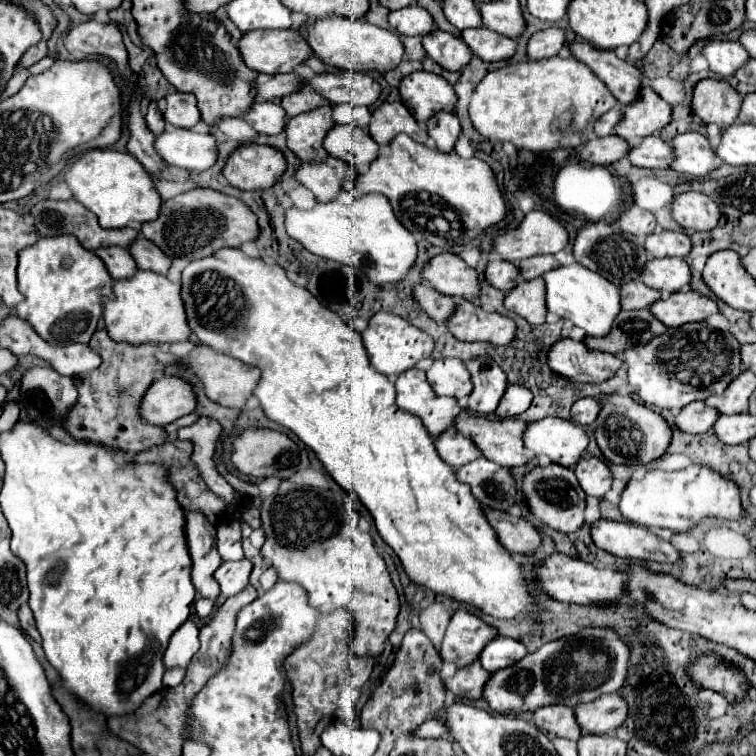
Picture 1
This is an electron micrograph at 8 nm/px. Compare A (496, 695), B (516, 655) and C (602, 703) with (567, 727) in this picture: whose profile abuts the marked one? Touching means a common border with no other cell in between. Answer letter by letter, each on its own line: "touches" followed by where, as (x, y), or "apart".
A: touches (552, 705)
B: apart
C: touches (577, 720)

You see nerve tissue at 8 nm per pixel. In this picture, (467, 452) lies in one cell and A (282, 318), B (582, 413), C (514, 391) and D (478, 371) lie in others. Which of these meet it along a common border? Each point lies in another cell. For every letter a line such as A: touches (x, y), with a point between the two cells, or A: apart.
A: touches (440, 456)
B: apart
C: apart
D: apart

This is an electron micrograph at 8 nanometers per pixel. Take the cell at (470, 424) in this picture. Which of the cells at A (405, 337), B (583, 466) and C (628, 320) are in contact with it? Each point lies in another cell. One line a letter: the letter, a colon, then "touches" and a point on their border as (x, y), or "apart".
A: apart
B: apart
C: apart

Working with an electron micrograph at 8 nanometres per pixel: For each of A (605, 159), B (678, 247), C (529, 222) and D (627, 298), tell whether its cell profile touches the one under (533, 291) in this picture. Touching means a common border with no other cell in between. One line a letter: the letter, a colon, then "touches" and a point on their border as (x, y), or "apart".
A: apart
B: apart
C: apart
D: apart

